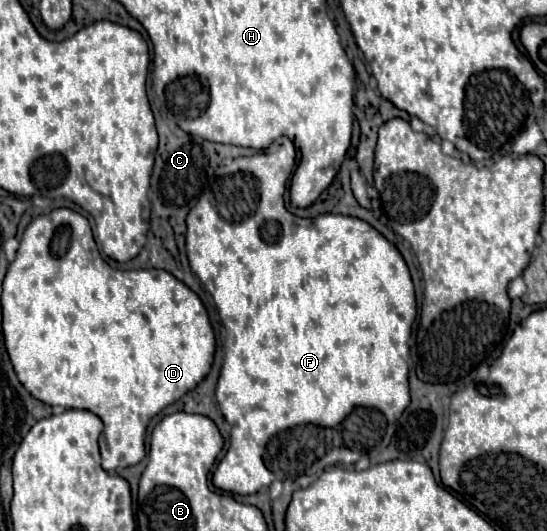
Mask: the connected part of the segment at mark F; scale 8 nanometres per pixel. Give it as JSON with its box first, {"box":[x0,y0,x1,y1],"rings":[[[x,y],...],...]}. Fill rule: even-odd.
{"box":[186,145,416,495],"rings":[[[294,145],[282,147],[270,153],[258,153],[252,157],[236,157],[216,169],[216,181],[208,193],[200,197],[200,201],[190,209],[186,217],[186,253],[192,271],[202,281],[206,291],[214,297],[220,319],[226,327],[226,345],[224,345],[224,365],[220,371],[220,379],[216,385],[216,399],[222,407],[226,421],[232,425],[230,433],[230,449],[226,451],[224,459],[218,463],[212,483],[218,489],[238,493],[238,495],[252,495],[262,487],[268,487],[272,481],[294,481],[300,475],[318,475],[328,465],[338,463],[354,463],[360,455],[378,453],[388,447],[398,419],[402,417],[404,409],[410,405],[410,391],[408,391],[408,339],[412,331],[412,323],[416,319],[416,297],[414,285],[410,279],[408,265],[400,251],[372,225],[362,219],[348,217],[348,215],[318,215],[314,219],[296,217],[286,211],[284,191],[286,181],[296,165],[296,149]]]}

